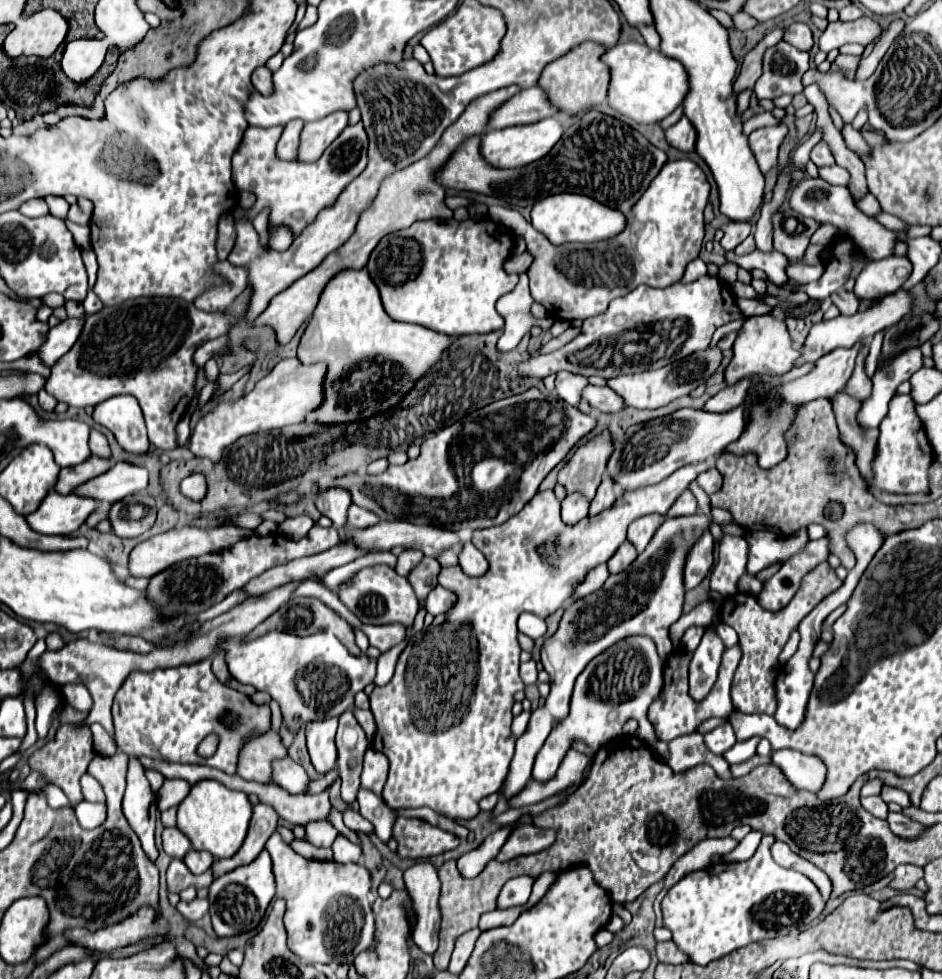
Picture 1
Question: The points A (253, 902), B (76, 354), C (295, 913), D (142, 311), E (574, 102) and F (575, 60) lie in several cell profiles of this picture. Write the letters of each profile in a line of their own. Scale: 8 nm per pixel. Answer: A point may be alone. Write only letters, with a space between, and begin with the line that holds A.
A
B D
C
E F

